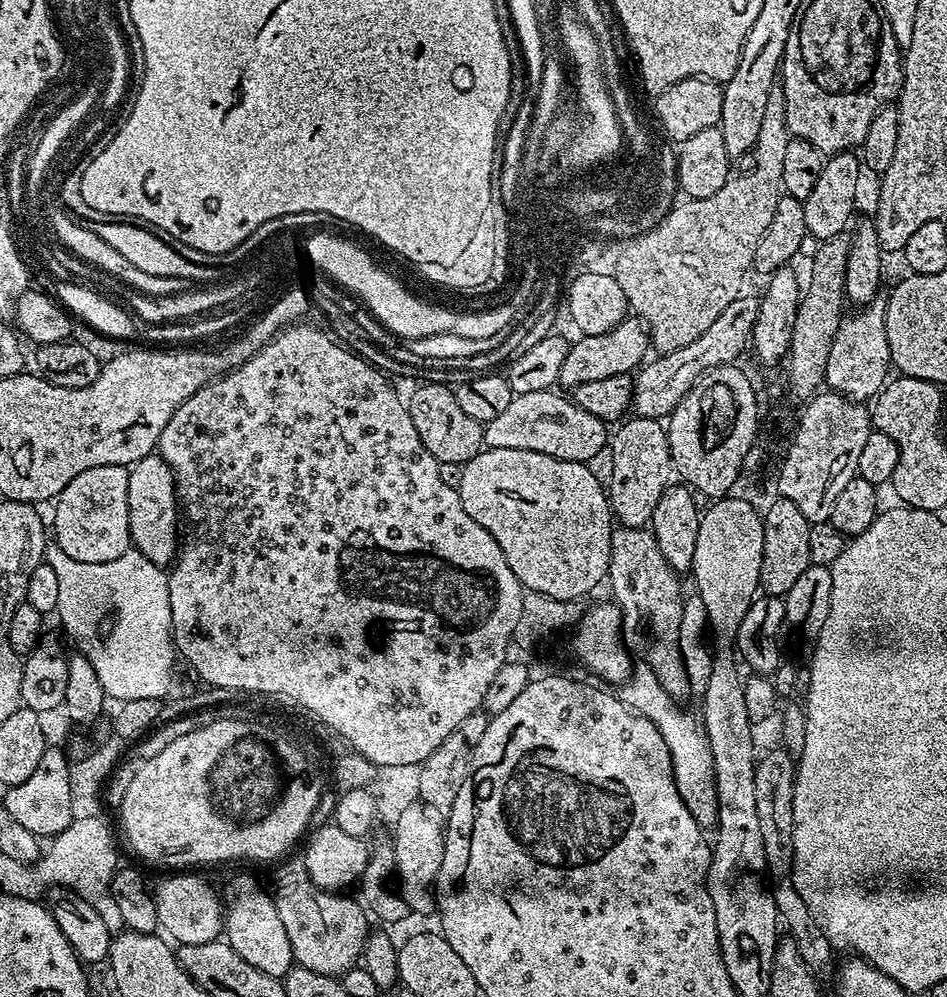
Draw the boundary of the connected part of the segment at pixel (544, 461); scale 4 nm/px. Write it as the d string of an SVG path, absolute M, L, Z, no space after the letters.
M485 447L463 467L458 489L460 505L482 530L490 534L490 538L494 538L494 542L498 542L507 565L514 570L514 578L518 578L523 588L550 598L579 601L580 596L605 583L610 566L614 517L605 485L588 469L591 467L587 463L550 458L550 454L538 454L534 450Z

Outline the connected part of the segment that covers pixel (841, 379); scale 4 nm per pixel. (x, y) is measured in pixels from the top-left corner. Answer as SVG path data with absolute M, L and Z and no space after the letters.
M876 295L869 304L857 307L853 314L845 315L844 320L838 326L838 334L834 334L834 343L830 346L830 358L826 358L826 374L824 383L831 391L845 396L847 400L868 402L879 395L890 380L890 369L893 367L890 354L890 342L886 342L886 306L887 299L883 295Z

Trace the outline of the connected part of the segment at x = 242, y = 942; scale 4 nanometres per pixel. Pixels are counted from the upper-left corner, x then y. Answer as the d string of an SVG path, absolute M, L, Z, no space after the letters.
M236 876L232 885L226 892L226 911L224 917L224 932L226 943L230 945L250 966L258 966L271 976L281 978L287 976L294 966L290 940L287 938L286 929L275 908L273 897L268 892L260 889L260 884L252 876Z

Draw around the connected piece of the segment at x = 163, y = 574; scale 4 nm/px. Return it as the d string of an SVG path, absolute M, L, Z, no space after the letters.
M57 546L47 549L46 563L58 574L58 617L64 623L63 635L77 644L78 652L89 660L109 697L124 698L137 691L132 681L132 663L135 662L136 643L144 632L136 620L128 617L128 608L157 608L161 614L168 610L168 572L150 562L142 553L129 550L111 564L82 565L64 554Z

